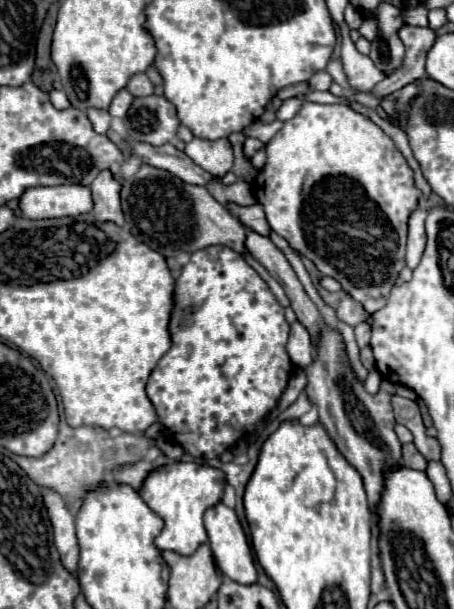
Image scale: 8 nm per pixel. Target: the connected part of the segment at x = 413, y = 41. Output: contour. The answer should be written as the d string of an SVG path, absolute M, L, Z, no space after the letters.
M403 25L399 29L399 39L405 45L405 63L401 69L397 69L397 73L379 81L373 87L373 93L377 97L385 97L385 95L401 89L403 85L425 77L425 55L437 41L437 35L435 35L435 31L425 29L425 27Z

